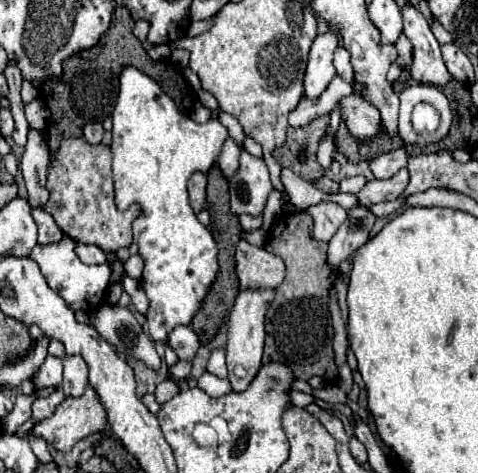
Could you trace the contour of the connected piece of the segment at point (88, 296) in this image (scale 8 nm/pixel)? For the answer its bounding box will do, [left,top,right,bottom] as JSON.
[31,237,111,311]

